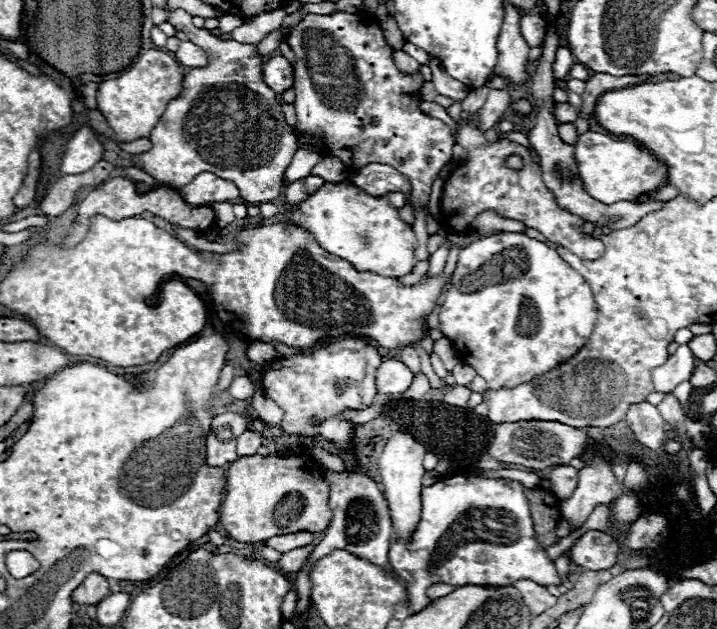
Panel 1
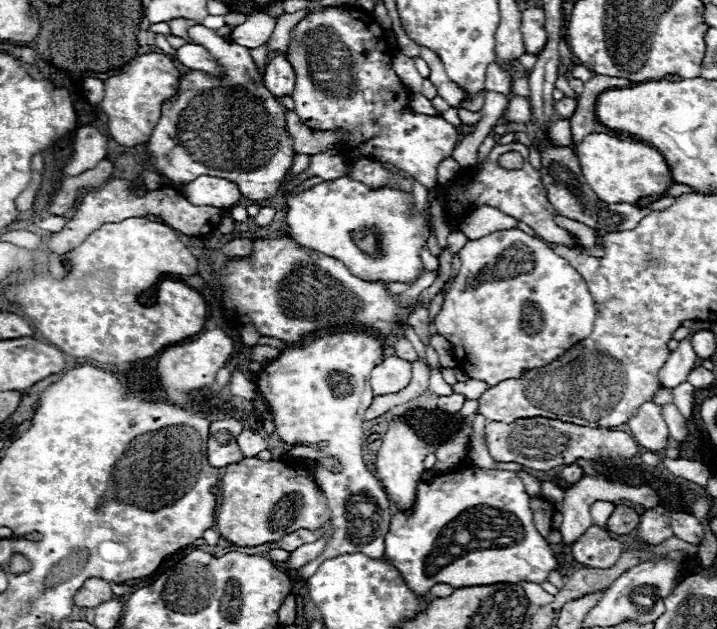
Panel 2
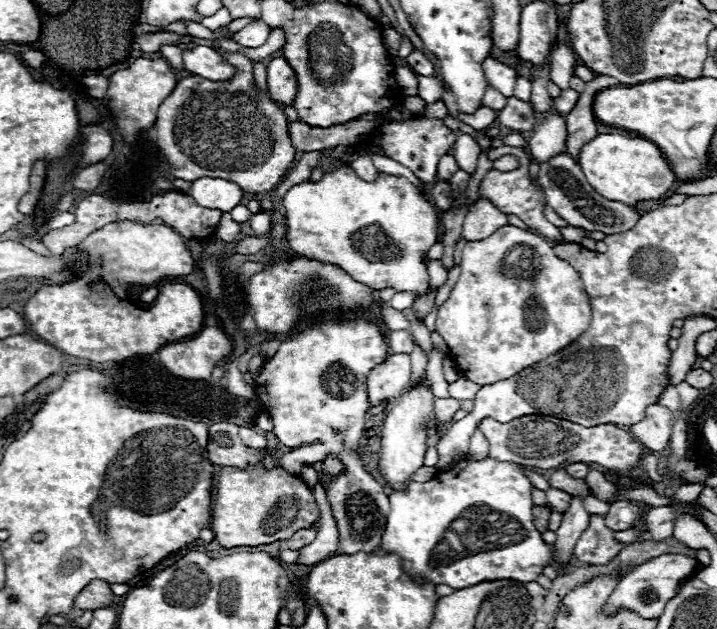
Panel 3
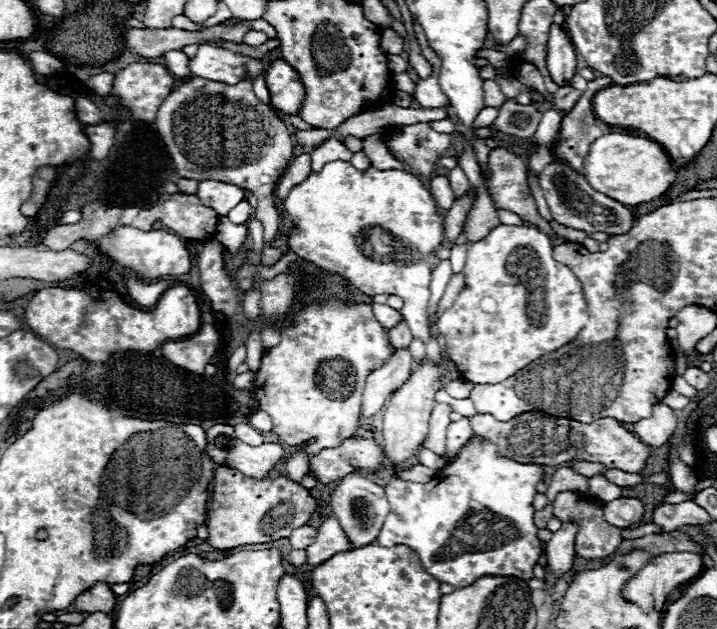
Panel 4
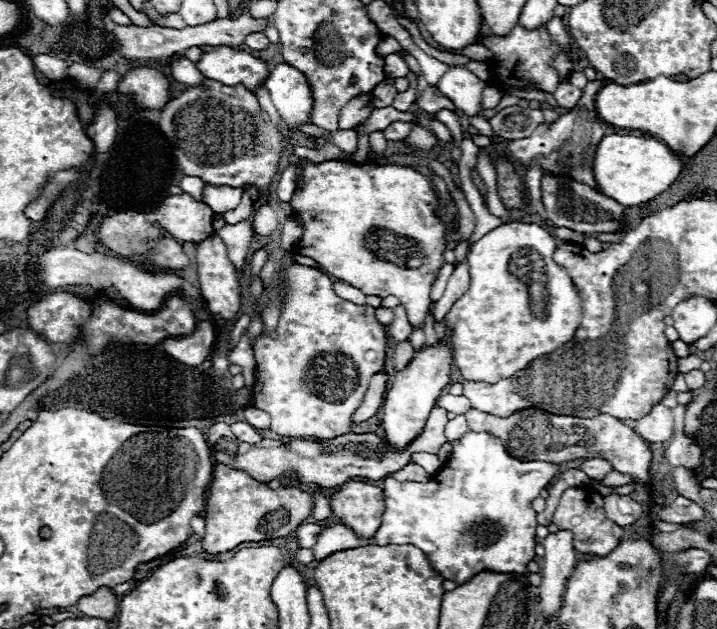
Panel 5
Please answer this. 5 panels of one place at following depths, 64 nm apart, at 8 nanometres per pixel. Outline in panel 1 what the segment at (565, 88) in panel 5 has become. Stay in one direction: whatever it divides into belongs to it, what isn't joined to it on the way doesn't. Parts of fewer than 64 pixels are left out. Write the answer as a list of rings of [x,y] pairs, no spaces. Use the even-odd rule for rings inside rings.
[[[558,102],[558,104],[554,104],[554,116],[558,122],[574,122],[576,108],[570,102]]]

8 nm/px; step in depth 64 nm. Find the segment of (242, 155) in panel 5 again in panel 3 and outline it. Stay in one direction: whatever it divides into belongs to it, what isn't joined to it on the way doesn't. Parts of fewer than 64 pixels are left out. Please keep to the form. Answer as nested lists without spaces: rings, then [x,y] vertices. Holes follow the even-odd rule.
[[[224,52],[224,56],[236,66],[232,80],[212,82],[188,76],[160,104],[154,126],[158,148],[170,164],[170,172],[180,180],[192,182],[196,176],[224,176],[224,180],[240,184],[244,192],[254,196],[272,194],[296,158],[286,116],[280,106],[256,90],[252,60],[240,52]]]

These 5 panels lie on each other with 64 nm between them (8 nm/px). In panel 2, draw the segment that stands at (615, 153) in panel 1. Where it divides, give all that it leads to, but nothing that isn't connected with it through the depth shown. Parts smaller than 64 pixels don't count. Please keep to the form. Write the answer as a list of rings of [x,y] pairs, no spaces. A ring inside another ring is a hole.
[[[594,132],[588,134],[578,146],[578,160],[588,186],[608,204],[634,204],[646,196],[662,196],[672,184],[672,174],[666,160],[660,156],[660,152],[656,152],[656,148],[640,140],[622,140],[620,136]]]

